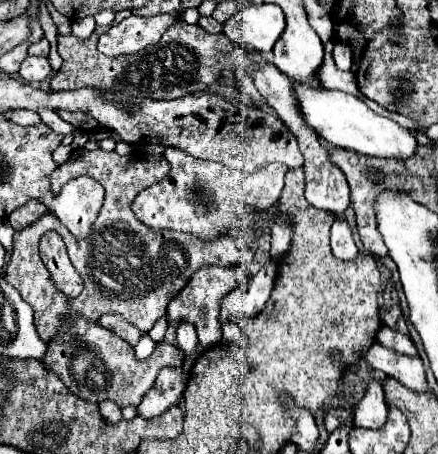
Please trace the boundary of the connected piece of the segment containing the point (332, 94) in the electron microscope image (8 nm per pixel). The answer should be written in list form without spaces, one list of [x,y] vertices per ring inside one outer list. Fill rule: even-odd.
[[[293,82],[301,114],[305,116],[307,124],[327,142],[355,150],[357,154],[365,156],[375,156],[375,158],[393,158],[393,160],[407,160],[415,156],[417,150],[417,140],[413,132],[395,120],[381,116],[373,112],[361,98],[351,96],[341,90],[311,90],[305,88],[297,82]]]

